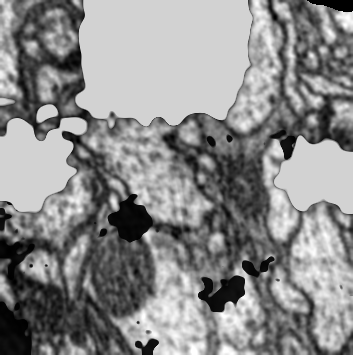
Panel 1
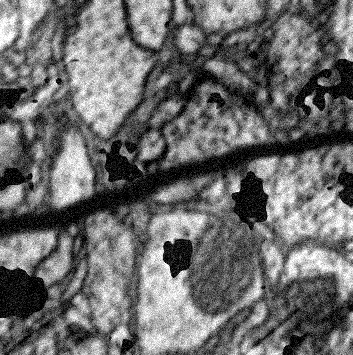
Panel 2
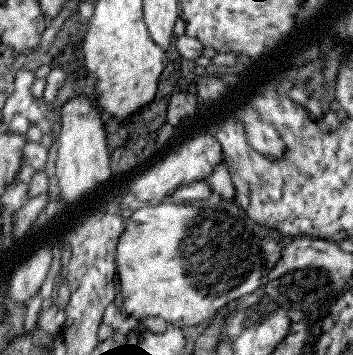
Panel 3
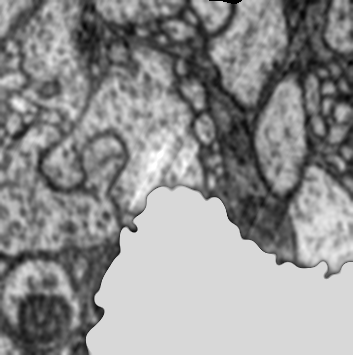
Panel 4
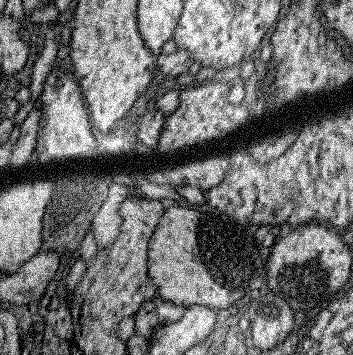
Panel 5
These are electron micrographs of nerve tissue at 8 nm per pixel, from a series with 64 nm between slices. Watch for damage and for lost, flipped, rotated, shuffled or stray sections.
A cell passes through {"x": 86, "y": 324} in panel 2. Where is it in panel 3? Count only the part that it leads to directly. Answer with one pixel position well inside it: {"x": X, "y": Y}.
{"x": 49, "y": 320}

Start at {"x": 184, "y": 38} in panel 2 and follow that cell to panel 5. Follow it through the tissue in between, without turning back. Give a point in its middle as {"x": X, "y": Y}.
{"x": 177, "y": 63}

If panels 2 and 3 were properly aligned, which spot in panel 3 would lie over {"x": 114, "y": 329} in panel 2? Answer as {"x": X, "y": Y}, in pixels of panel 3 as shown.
{"x": 101, "y": 310}

